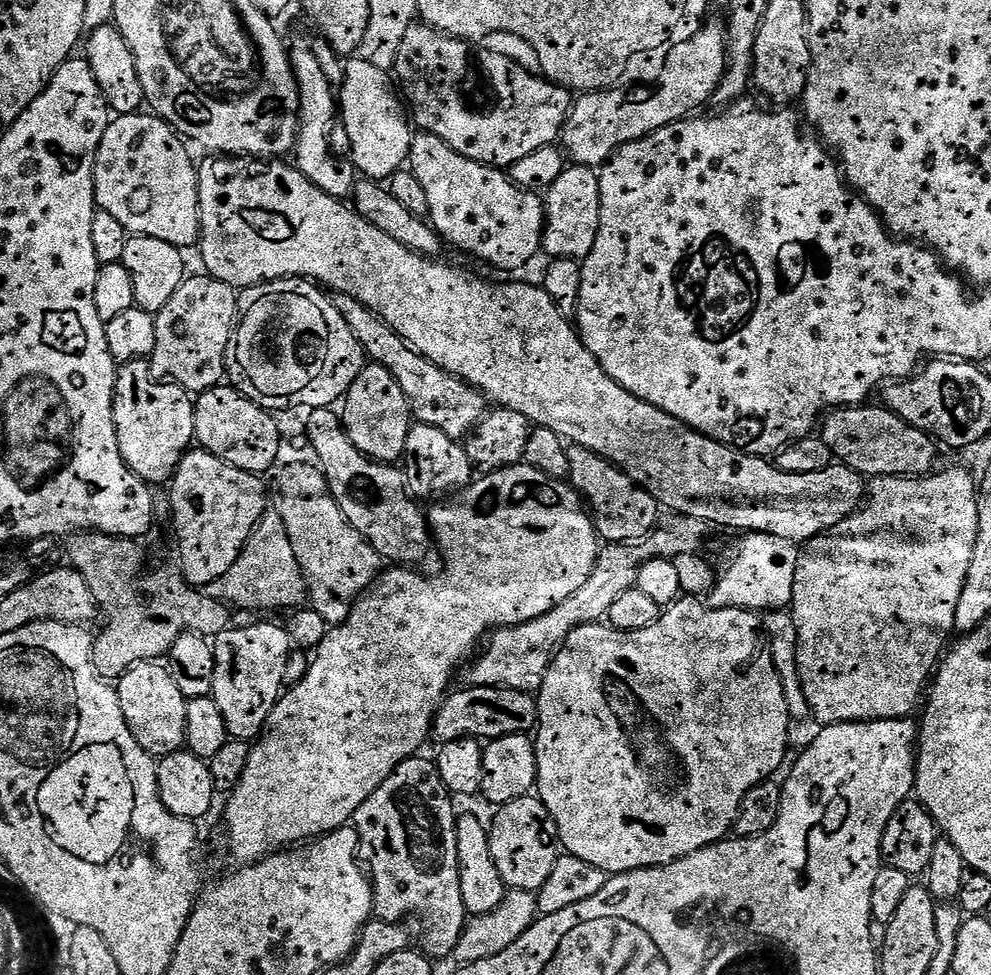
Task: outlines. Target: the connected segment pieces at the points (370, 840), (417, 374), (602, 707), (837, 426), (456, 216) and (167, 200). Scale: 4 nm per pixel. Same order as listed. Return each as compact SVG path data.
M420 759L402 762L392 771L390 778L386 778L386 782L382 782L382 786L378 786L378 790L374 790L366 802L362 802L354 817L354 827L360 833L367 851L368 848L372 851L370 879L375 899L396 912L409 912L420 919L424 927L422 948L429 957L451 957L470 919L466 902L462 902L460 859L456 853L456 820L451 812L454 800L440 777L437 765L431 759Z
M351 298L343 302L342 316L347 327L356 337L361 349L367 355L369 352L375 363L388 368L398 378L412 404L415 419L420 424L438 426L438 430L446 430L446 434L457 438L471 436L490 408L484 393L417 352L377 312L372 312L365 304Z
M681 598L654 626L646 626L641 632L619 632L607 622L580 626L557 653L539 690L538 795L556 819L560 843L567 855L582 858L582 862L590 862L590 866L598 866L603 872L619 874L639 868L663 868L676 860L687 860L690 854L703 852L706 846L725 839L735 829L752 788L774 775L788 756L788 731L794 717L765 633L752 632L747 611L711 612L704 603L700 598Z
M849 406L827 413L822 439L831 446L835 459L856 469L865 478L907 476L919 478L933 471L938 444L928 433L915 428L887 406Z
M440 136L421 137L413 147L417 158L414 173L428 195L431 223L447 243L449 240L496 268L520 268L542 252L546 240L543 195L520 187L507 171L479 164L455 152Z
M120 114L109 123L98 156L96 203L99 211L114 214L114 218L122 222L125 232L132 236L158 238L181 250L188 250L200 238L200 174L197 165L192 165L189 145L180 133L157 115L144 115Z

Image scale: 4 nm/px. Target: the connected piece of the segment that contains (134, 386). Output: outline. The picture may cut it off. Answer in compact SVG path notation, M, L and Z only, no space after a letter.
M147 359L129 360L119 369L116 378L114 418L120 452L128 463L128 469L140 479L148 481L149 485L167 485L175 477L177 469L196 440L196 406L193 397L180 385L157 378Z

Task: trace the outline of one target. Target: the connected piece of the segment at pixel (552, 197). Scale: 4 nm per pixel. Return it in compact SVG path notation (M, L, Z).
M570 166L561 174L558 182L554 182L547 189L546 200L550 205L550 239L546 244L546 252L549 252L550 257L580 262L594 250L602 218L600 177L601 173L596 168Z

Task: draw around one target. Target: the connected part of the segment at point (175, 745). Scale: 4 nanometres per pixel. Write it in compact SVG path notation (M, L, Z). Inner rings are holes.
M160 662L135 664L118 681L120 701L128 725L131 726L132 733L141 746L156 758L181 751L188 739L189 697L184 696L179 689L176 676L162 665Z

